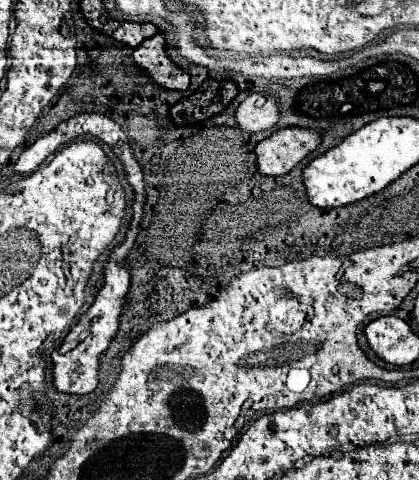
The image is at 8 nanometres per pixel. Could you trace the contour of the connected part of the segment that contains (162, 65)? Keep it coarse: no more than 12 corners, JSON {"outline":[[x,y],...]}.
{"outline":[[163,33],[143,41],[133,59],[165,89],[187,89],[191,75],[171,61]]}

